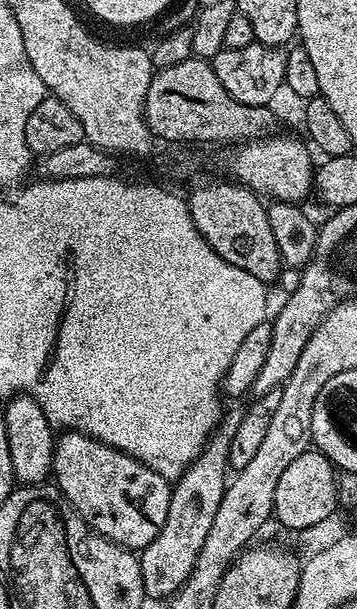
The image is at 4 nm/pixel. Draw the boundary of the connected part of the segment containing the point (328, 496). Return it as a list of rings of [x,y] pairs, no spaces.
[[[309,449],[302,453],[282,473],[278,485],[274,489],[274,505],[272,514],[275,522],[289,527],[292,531],[308,531],[319,523],[324,523],[337,510],[336,479],[337,468],[321,451]]]

